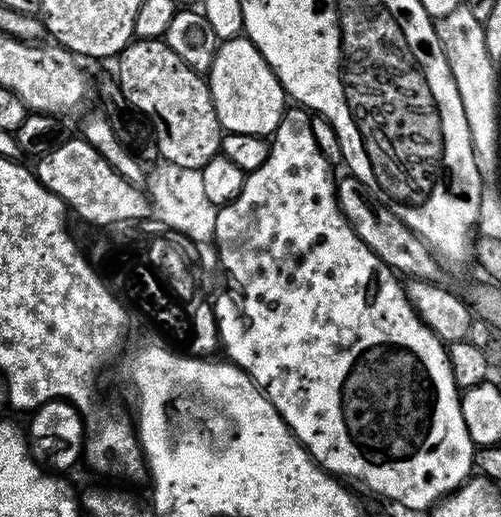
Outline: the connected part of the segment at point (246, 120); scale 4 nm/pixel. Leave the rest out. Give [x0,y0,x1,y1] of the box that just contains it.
[208,35,288,138]

